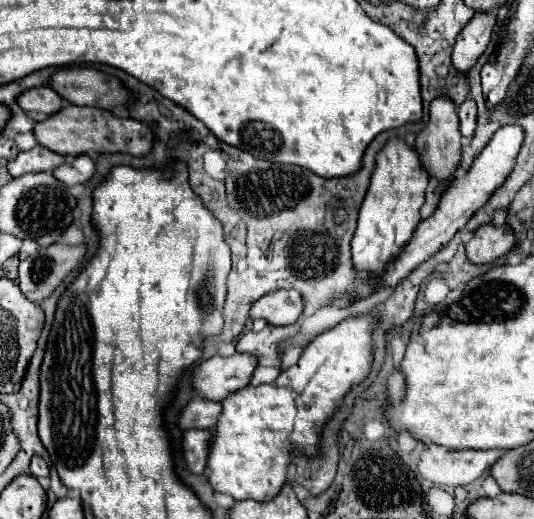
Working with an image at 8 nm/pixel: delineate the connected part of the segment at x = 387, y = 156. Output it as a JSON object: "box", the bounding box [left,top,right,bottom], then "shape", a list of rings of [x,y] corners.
{"box":[351,138,429,274],"shape":[[[389,138],[377,152],[371,184],[359,208],[357,230],[351,240],[353,264],[359,274],[379,274],[385,262],[393,260],[407,244],[419,224],[419,208],[425,202],[427,182],[429,176],[425,176],[425,168],[417,160],[417,148],[409,146],[403,138]]]}

